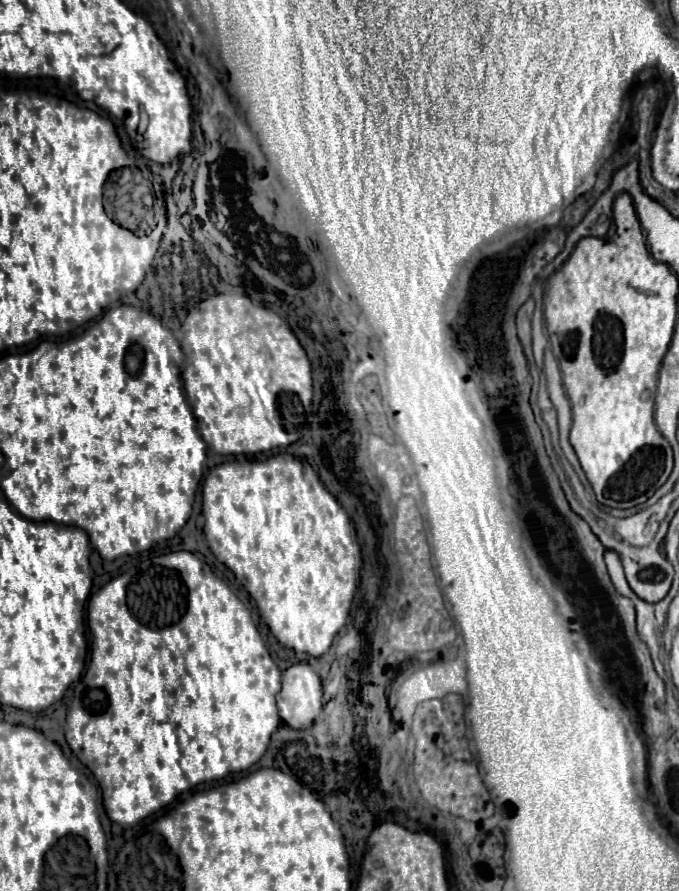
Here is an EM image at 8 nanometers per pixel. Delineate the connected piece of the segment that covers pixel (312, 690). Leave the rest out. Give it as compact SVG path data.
M306 663L292 665L282 673L282 691L276 695L280 719L300 731L312 725L322 711L320 677Z

